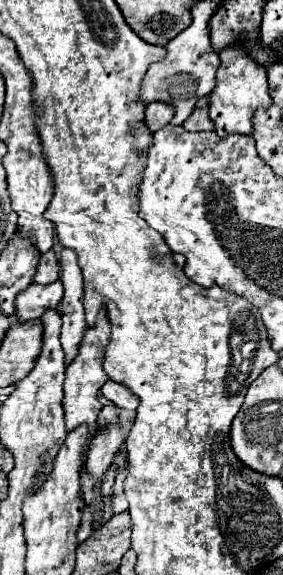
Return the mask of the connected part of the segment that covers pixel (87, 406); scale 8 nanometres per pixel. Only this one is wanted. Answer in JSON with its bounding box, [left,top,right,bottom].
[63,309,111,435]

